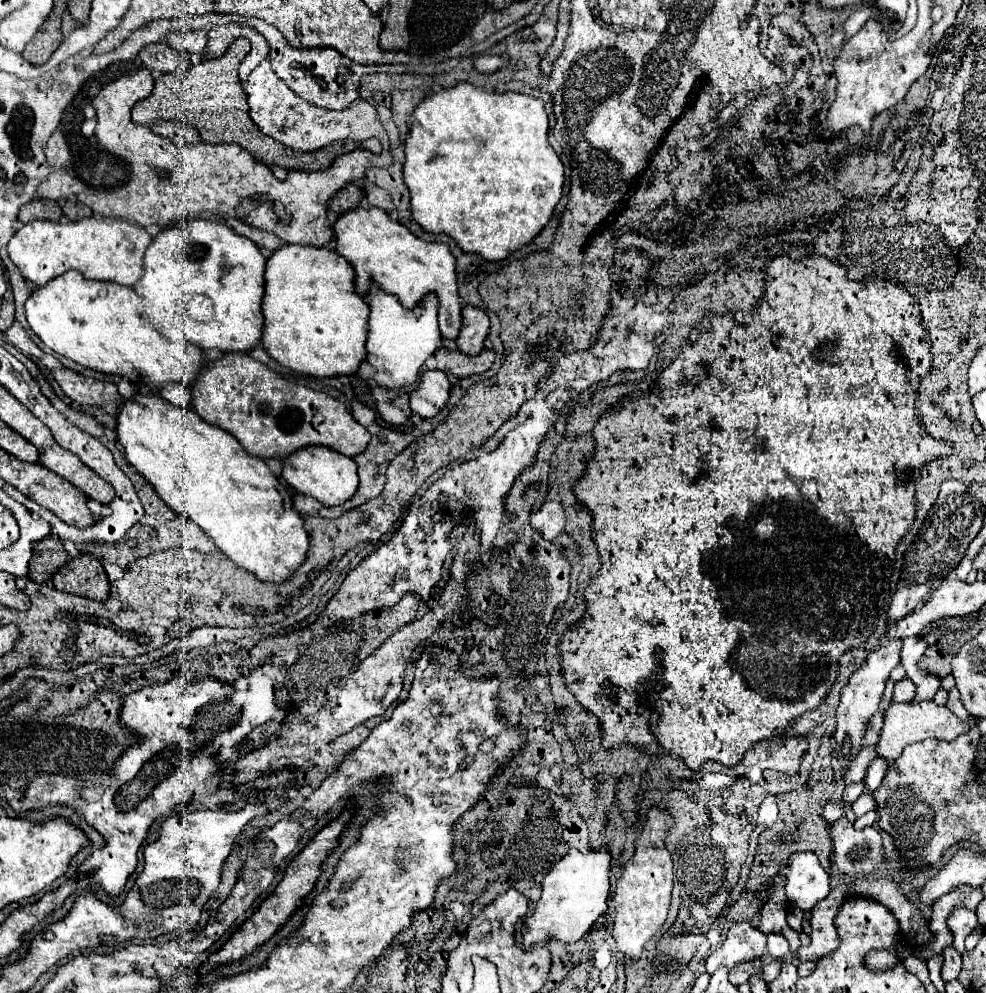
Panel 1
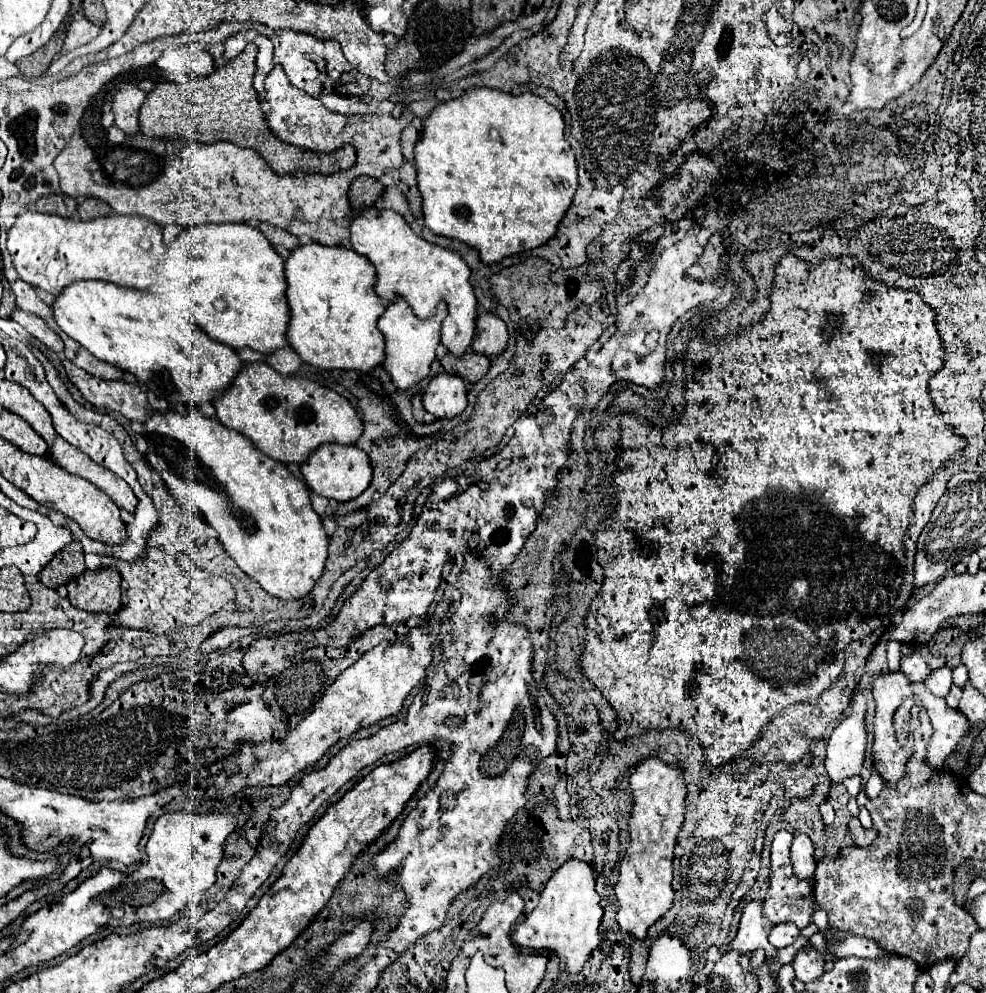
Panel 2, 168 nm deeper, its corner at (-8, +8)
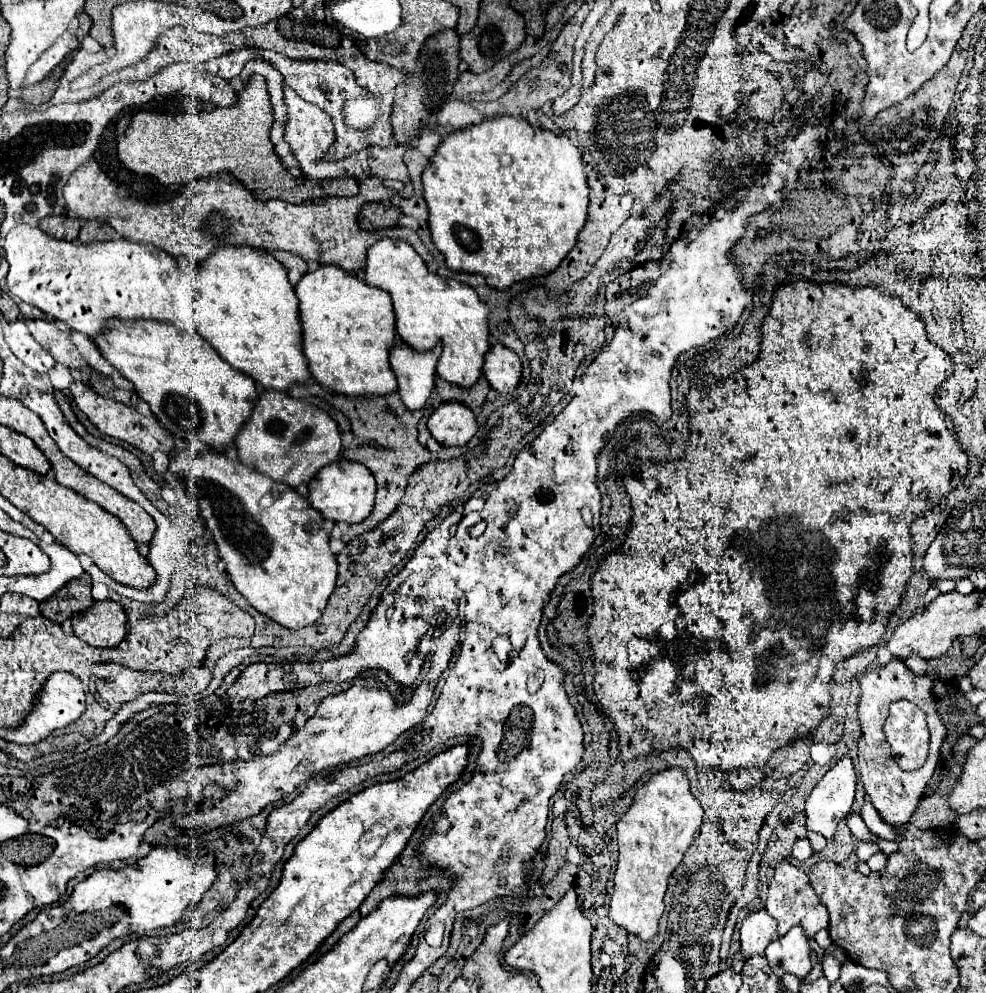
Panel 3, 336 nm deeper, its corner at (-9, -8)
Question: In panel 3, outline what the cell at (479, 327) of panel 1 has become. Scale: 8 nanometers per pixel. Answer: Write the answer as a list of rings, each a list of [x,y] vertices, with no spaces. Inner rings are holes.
[[[494,344],[494,346],[490,346],[490,350],[484,356],[482,374],[488,378],[490,386],[496,392],[510,394],[520,380],[522,364],[514,350],[506,348],[502,344]]]

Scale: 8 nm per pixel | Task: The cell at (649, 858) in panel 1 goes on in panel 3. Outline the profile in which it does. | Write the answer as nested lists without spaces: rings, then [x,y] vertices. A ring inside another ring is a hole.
[[[668,768],[654,774],[634,796],[632,806],[616,822],[618,830],[618,866],[614,872],[614,894],[610,918],[628,934],[648,942],[658,934],[658,920],[664,914],[664,892],[668,876],[682,862],[684,852],[702,824],[704,810],[692,796],[688,778],[680,768]]]

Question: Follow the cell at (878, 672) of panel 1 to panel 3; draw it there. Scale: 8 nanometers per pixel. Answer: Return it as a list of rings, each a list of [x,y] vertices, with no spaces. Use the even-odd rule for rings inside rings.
[[[842,756],[824,774],[824,778],[816,784],[816,788],[812,790],[810,798],[806,800],[806,828],[814,830],[814,832],[820,832],[822,836],[826,836],[830,840],[834,836],[834,832],[836,832],[838,820],[842,820],[852,810],[854,792],[856,792],[856,770],[854,770],[852,758]]]

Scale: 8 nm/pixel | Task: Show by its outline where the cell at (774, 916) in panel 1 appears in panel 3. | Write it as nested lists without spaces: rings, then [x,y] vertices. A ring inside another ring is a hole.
[[[788,858],[782,860],[774,870],[774,878],[768,888],[766,912],[778,922],[780,936],[784,936],[792,926],[800,926],[808,938],[812,938],[818,930],[828,928],[828,910],[820,904],[814,888],[810,888],[810,878]]]

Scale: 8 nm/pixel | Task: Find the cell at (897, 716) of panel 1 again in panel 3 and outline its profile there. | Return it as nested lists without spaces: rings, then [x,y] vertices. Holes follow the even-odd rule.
[[[894,658],[886,666],[864,674],[860,678],[860,686],[862,686],[862,696],[860,696],[860,702],[858,702],[858,718],[860,718],[860,724],[862,724],[862,738],[858,742],[858,766],[860,766],[862,784],[866,788],[870,802],[880,812],[884,822],[904,824],[904,822],[910,820],[914,808],[918,806],[918,800],[922,800],[922,796],[926,794],[926,788],[928,788],[928,784],[934,776],[934,770],[940,764],[940,748],[942,748],[942,742],[946,738],[946,726],[942,724],[942,720],[936,712],[936,704],[934,704],[934,698],[930,694],[930,680],[914,676],[900,658]],[[894,700],[914,702],[916,706],[920,706],[920,710],[928,718],[930,754],[928,754],[926,764],[912,770],[912,772],[900,770],[898,764],[892,760],[890,746],[888,746],[884,730],[882,730],[888,706]]]

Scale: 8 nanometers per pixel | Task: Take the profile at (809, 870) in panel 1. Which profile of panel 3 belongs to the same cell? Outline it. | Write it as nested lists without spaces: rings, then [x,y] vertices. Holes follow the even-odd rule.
[[[800,840],[800,842],[794,844],[794,850],[792,850],[792,858],[794,860],[802,862],[802,860],[808,860],[812,854],[814,854],[814,850],[812,850],[812,846],[810,846],[808,840]]]

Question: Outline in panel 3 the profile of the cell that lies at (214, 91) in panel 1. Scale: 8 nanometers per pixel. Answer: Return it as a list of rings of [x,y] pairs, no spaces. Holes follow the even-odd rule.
[[[250,76],[250,80],[244,84],[240,92],[236,92],[236,104],[230,108],[216,106],[212,112],[200,112],[200,114],[164,114],[154,110],[138,110],[132,118],[132,124],[118,140],[118,158],[120,162],[134,170],[136,174],[150,174],[154,176],[162,186],[168,184],[190,184],[192,180],[198,180],[202,176],[216,176],[218,172],[228,172],[236,176],[246,188],[254,190],[258,194],[258,200],[286,200],[290,204],[302,204],[308,200],[320,200],[328,196],[354,196],[358,194],[358,182],[352,176],[346,178],[334,178],[334,180],[308,180],[300,176],[298,180],[292,176],[292,172],[280,162],[278,154],[274,152],[274,146],[270,142],[270,126],[274,122],[270,98],[266,92],[266,82],[262,76]]]

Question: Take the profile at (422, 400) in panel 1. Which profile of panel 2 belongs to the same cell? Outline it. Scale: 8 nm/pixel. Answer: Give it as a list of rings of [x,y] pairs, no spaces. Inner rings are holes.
[[[441,372],[431,378],[423,394],[423,406],[435,418],[455,418],[467,408],[467,386],[461,378]]]

